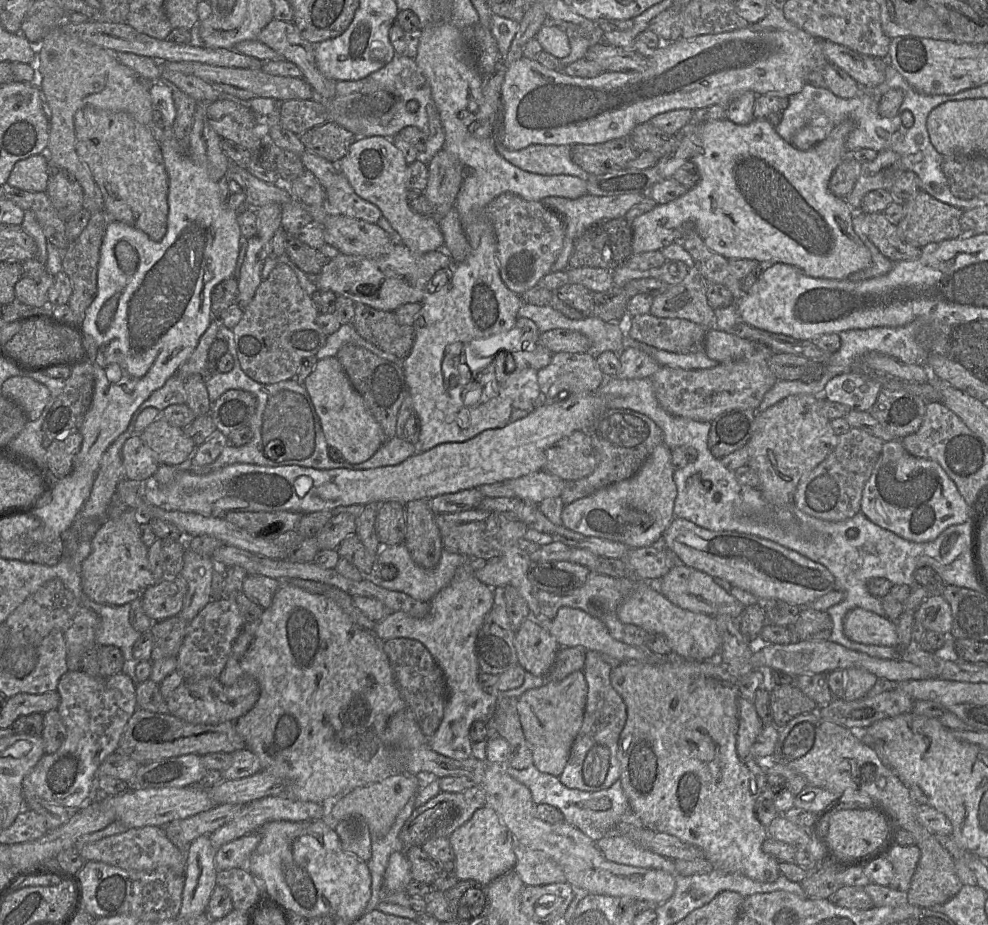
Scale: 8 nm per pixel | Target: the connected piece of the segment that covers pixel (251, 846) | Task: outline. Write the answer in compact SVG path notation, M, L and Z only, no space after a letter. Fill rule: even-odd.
M252 833L220 847L214 858L217 871L232 868L240 868L248 871L250 856L259 842L259 833Z

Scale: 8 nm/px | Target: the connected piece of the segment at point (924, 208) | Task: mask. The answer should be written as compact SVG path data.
M919 190L912 198L902 203L905 206L905 214L897 224L897 232L904 242L922 249L944 240L964 236L960 225L962 210L938 201L923 190Z

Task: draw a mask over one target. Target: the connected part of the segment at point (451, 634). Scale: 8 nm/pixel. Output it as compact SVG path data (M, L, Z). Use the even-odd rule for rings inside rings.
M460 567L452 581L430 601L429 613L423 618L414 618L404 612L391 612L377 621L374 633L381 641L394 638L410 638L421 642L443 671L448 689L447 703L442 721L429 738L431 749L454 760L474 756L473 742L469 736L475 721L488 722L493 718L498 697L489 695L478 681L480 673L475 653L475 641L485 617L494 602L493 589L481 582L473 569Z

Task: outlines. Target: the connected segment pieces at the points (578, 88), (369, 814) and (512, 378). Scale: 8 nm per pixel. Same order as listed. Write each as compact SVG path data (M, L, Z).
M770 1L765 17L742 29L701 35L690 40L680 37L677 41L663 43L647 58L647 66L643 71L602 72L593 78L572 77L523 56L510 65L501 86L503 115L501 121L498 121L497 142L512 151L533 144L599 144L615 138L626 138L636 126L672 110L695 111L713 105L728 106L749 91L756 95L777 94L789 97L802 90L809 72L821 72L829 64L822 52L821 42L787 21L781 8Z
M396 774L381 782L355 788L344 796L328 798L322 805L333 805L326 807L322 820L329 828L334 830L343 818L351 814L357 814L366 821L371 837L382 838L388 833L398 813L409 799L417 794L421 787L421 780L422 778L412 774Z
M541 345L529 352L499 352L495 358L495 374L499 383L499 393L501 389L508 387L509 383L516 383L525 370L539 371L546 367L552 357L553 353Z

